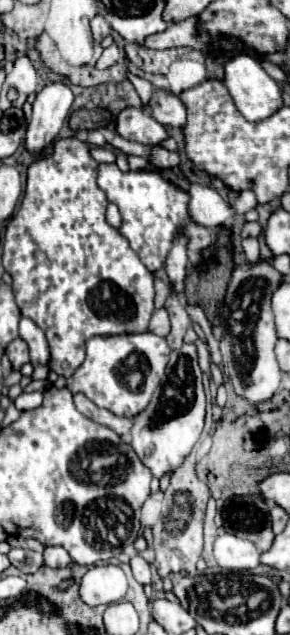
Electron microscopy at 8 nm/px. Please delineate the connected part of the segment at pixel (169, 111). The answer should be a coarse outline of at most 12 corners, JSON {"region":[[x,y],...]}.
{"region":[[154,91],[152,117],[162,125],[186,127],[186,109],[174,93]]}

